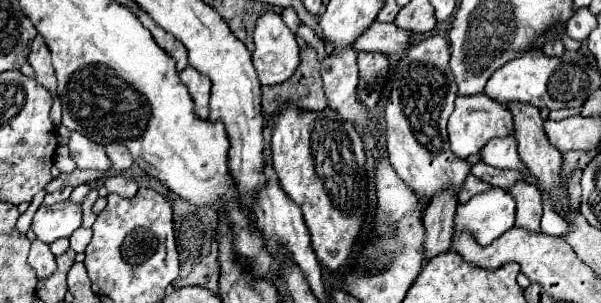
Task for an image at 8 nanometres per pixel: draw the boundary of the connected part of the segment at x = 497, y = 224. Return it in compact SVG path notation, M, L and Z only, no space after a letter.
M494 187L478 193L472 201L458 205L454 217L454 231L470 231L480 245L490 245L504 231L514 227L516 201L510 193Z

